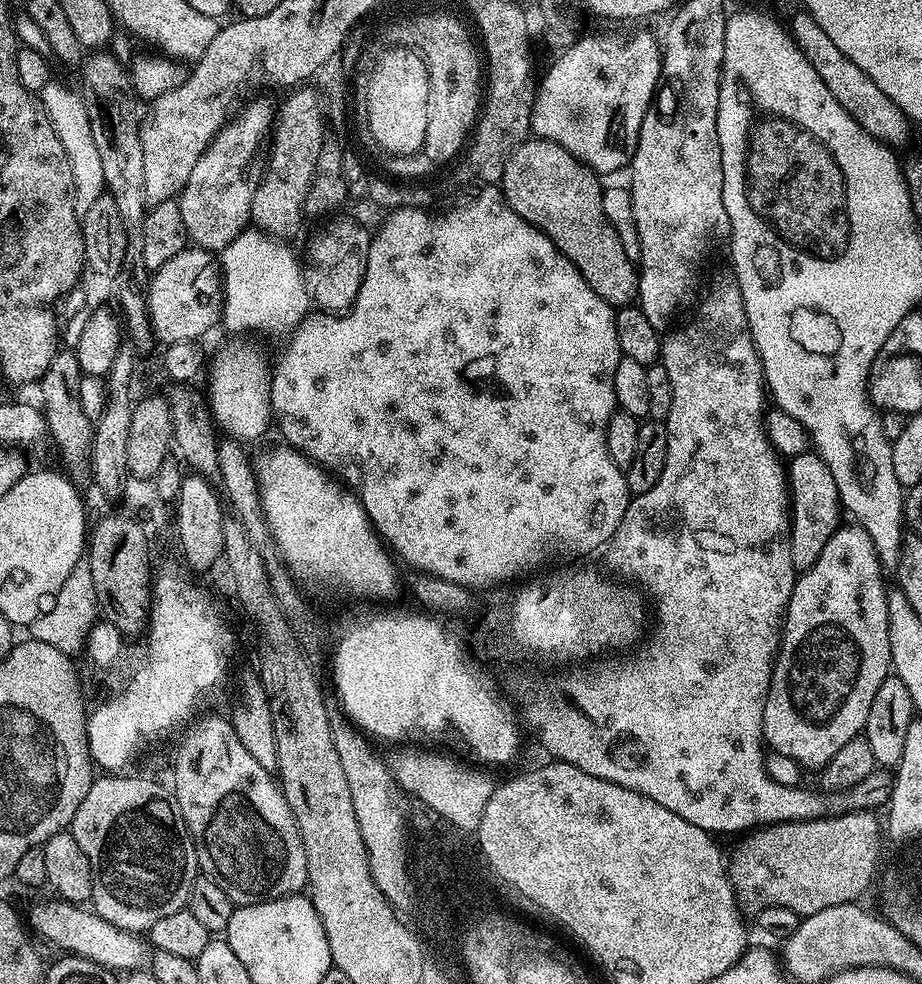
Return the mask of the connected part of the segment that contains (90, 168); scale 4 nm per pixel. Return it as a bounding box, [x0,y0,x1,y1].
[40,80,106,218]

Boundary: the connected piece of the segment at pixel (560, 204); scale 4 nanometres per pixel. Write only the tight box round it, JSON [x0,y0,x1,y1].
[498,138,640,309]

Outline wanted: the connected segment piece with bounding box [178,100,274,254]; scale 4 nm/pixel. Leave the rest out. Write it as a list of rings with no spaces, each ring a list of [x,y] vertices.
[[[256,100],[237,120],[229,119],[208,144],[208,149],[198,158],[194,170],[178,197],[182,210],[182,222],[186,222],[189,241],[195,247],[219,254],[238,238],[238,234],[249,227],[252,218],[252,199],[256,185],[262,175],[262,161],[266,156],[266,145],[274,128],[274,108],[264,100]]]

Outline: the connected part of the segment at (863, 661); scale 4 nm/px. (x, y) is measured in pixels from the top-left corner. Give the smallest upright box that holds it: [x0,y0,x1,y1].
[762,527,892,770]

